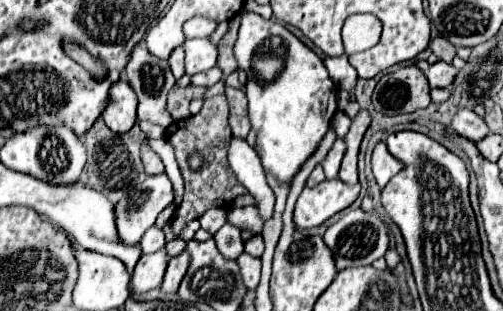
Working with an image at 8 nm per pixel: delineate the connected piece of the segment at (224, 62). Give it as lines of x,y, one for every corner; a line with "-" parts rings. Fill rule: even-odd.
233,17
229,21
229,29
227,33
221,37
219,41
219,59
217,59
217,65
223,69
225,75
233,73
239,69
237,61
235,61
235,55
233,55
233,45
235,45
235,37
237,37
237,31
239,31
239,17

